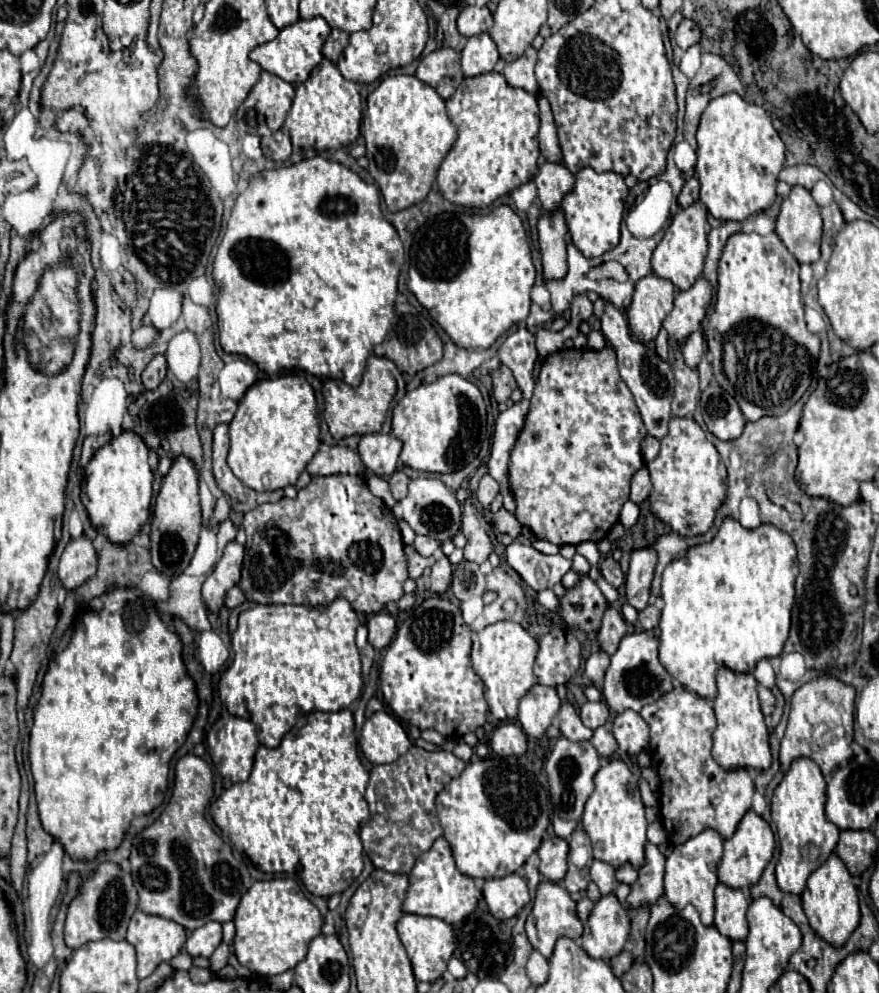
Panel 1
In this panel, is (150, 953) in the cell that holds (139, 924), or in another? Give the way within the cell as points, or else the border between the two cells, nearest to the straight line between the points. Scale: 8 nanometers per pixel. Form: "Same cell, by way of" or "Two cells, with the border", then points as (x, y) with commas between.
Same cell, by way of (146, 938)

